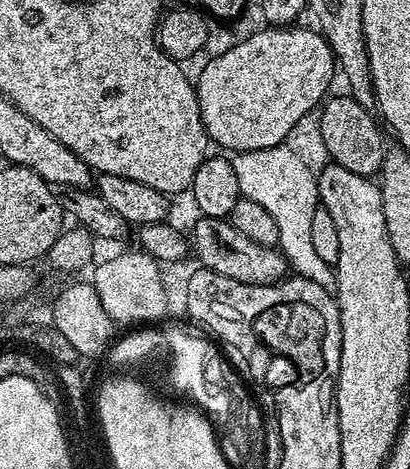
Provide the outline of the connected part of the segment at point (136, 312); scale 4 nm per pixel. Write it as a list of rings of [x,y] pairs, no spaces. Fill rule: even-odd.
[[[136,252],[120,254],[104,261],[92,279],[102,310],[113,323],[152,322],[160,319],[168,310],[168,298],[160,276],[161,265],[149,254]]]

